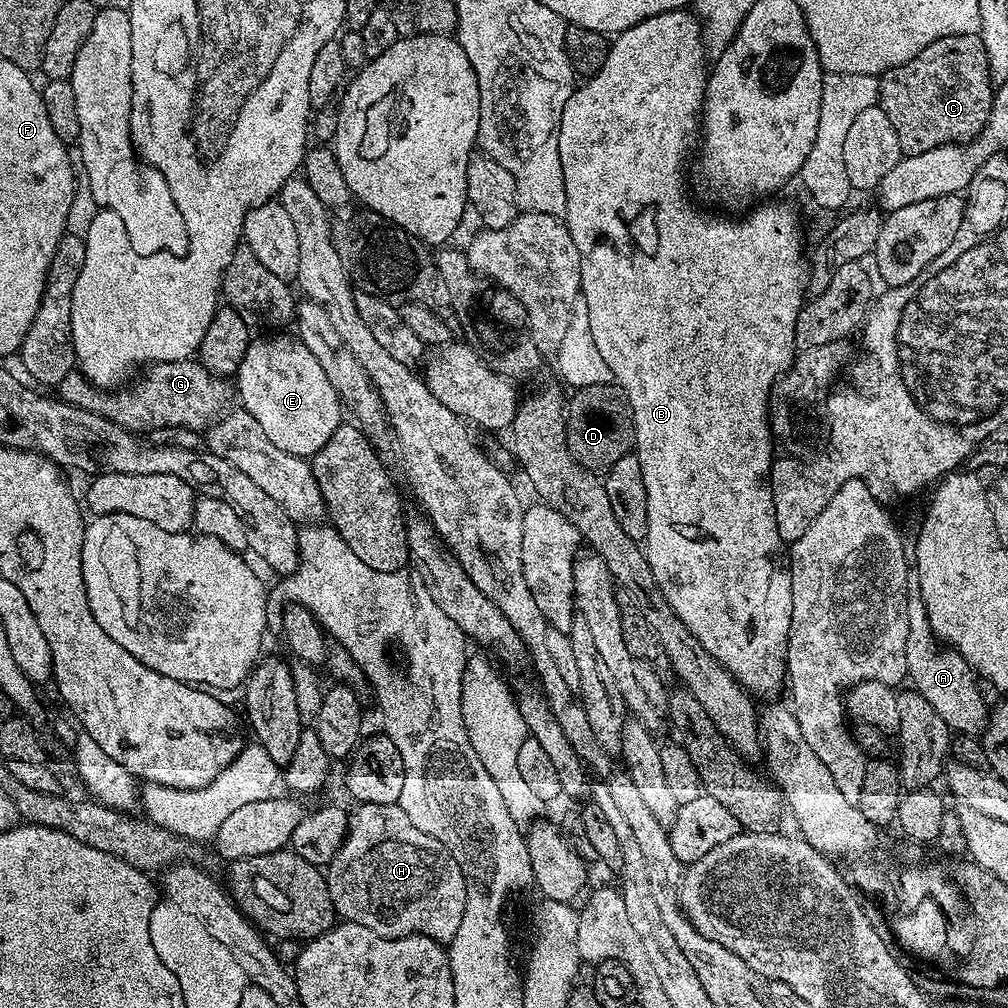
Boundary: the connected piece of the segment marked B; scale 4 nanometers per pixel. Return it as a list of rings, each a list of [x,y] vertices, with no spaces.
[[[688,10],[663,12],[657,16],[646,18],[634,26],[630,26],[625,32],[619,33],[619,35],[611,41],[608,53],[606,54],[606,62],[602,62],[602,70],[598,70],[598,74],[587,77],[587,79],[581,83],[584,85],[582,85],[581,88],[579,85],[579,87],[570,94],[566,106],[562,106],[560,133],[558,134],[558,154],[562,158],[562,174],[564,175],[564,185],[566,186],[566,210],[564,211],[563,219],[566,221],[568,229],[570,230],[570,238],[574,238],[574,246],[578,246],[578,254],[580,255],[580,295],[586,302],[586,310],[590,314],[590,334],[594,334],[594,346],[598,346],[598,351],[602,354],[602,359],[605,360],[606,366],[610,366],[613,381],[615,381],[617,385],[620,383],[620,388],[624,391],[625,398],[628,399],[625,400],[627,407],[631,408],[634,414],[634,426],[636,427],[634,454],[642,462],[642,478],[646,478],[648,538],[646,547],[644,548],[644,556],[650,562],[650,570],[654,574],[654,582],[658,582],[658,586],[662,590],[666,602],[670,602],[674,614],[678,614],[678,618],[682,618],[682,622],[686,622],[686,630],[690,630],[690,634],[694,634],[694,638],[698,638],[700,645],[703,646],[723,668],[728,669],[728,673],[740,683],[741,688],[752,694],[757,692],[760,696],[772,696],[779,688],[783,689],[786,684],[788,635],[790,634],[790,622],[792,621],[792,574],[789,565],[786,563],[785,541],[778,534],[778,526],[780,523],[774,518],[774,498],[772,497],[772,488],[768,484],[768,477],[772,471],[772,461],[774,459],[774,452],[772,453],[772,436],[774,437],[774,428],[770,420],[762,413],[762,397],[766,395],[764,380],[770,378],[770,374],[776,373],[776,371],[778,371],[778,366],[782,366],[786,363],[786,357],[792,351],[792,342],[795,340],[794,326],[796,325],[798,306],[805,303],[808,290],[809,261],[806,259],[806,248],[804,252],[804,240],[800,237],[800,216],[790,205],[760,202],[753,207],[757,208],[754,209],[745,220],[727,220],[724,216],[715,216],[714,213],[707,212],[704,208],[699,208],[699,206],[688,197],[688,188],[684,185],[684,167],[688,164],[688,155],[694,152],[694,149],[697,147],[698,137],[702,132],[704,91],[708,85],[708,74],[710,71],[709,61],[704,61],[704,56],[706,57],[706,45],[704,43],[700,21]]]

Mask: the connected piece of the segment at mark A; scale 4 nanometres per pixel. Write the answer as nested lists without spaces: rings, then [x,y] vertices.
[[[914,578],[908,581],[907,590],[907,636],[906,636],[906,666],[907,679],[912,680],[913,689],[938,710],[938,714],[948,728],[956,734],[976,736],[983,733],[988,725],[990,709],[982,702],[976,685],[978,676],[966,662],[966,658],[955,650],[939,652],[942,647],[926,614],[925,600],[921,597],[920,584]]]

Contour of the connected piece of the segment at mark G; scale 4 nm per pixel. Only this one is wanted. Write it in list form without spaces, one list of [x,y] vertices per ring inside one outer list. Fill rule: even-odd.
[[[189,358],[187,360],[171,360],[170,362],[162,362],[161,364],[154,364],[143,369],[144,377],[141,378],[140,381],[136,384],[136,389],[133,392],[120,392],[124,390],[101,390],[95,388],[92,383],[87,380],[86,377],[81,376],[79,374],[73,374],[67,376],[65,380],[58,385],[58,396],[59,399],[64,400],[66,403],[70,403],[75,407],[80,407],[82,410],[92,411],[94,414],[101,415],[102,418],[109,419],[110,422],[117,423],[118,426],[122,428],[127,428],[128,431],[135,434],[144,434],[142,432],[148,432],[148,434],[155,433],[157,428],[194,428],[197,430],[204,430],[209,427],[213,422],[220,419],[222,413],[229,407],[228,404],[228,386],[230,390],[230,384],[227,379],[217,378],[215,376],[210,375],[206,369],[202,365],[200,365],[199,359]]]

